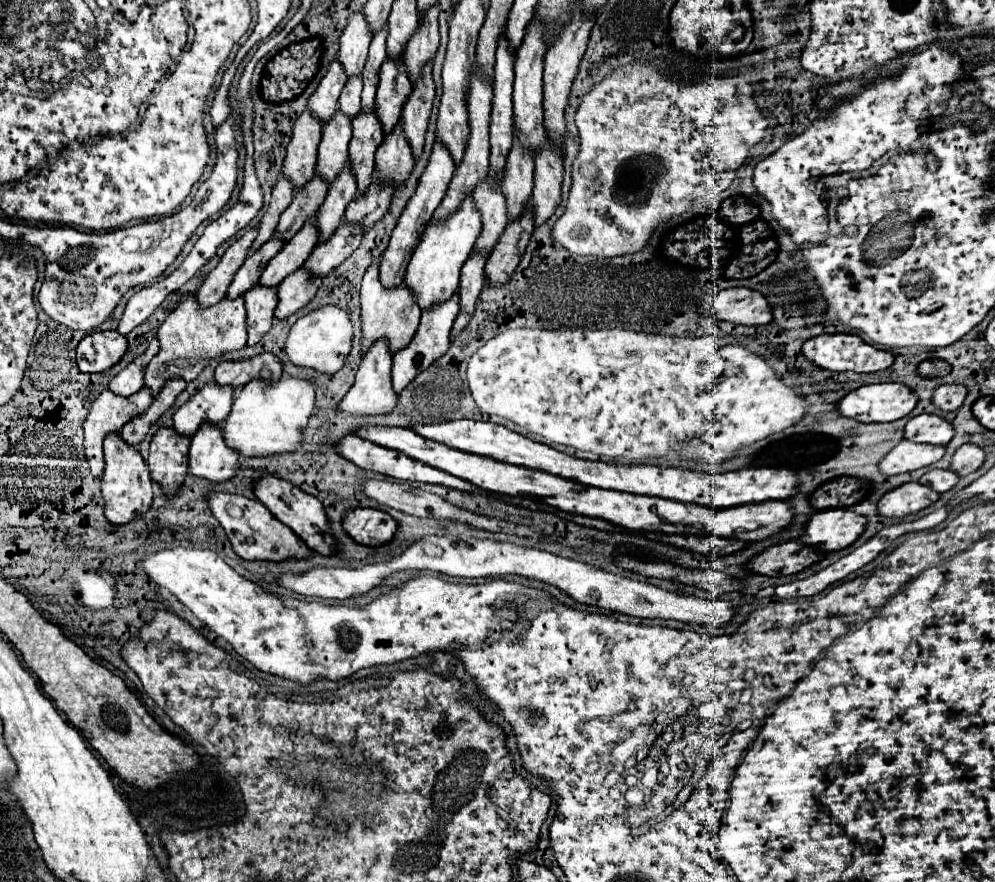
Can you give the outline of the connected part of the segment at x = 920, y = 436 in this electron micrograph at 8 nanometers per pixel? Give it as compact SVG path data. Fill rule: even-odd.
M921 414L921 416L909 418L905 426L905 438L911 442L945 446L953 438L953 426L937 414Z

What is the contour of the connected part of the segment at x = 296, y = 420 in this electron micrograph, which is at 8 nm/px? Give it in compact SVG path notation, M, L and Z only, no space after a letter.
M283 374L283 378L277 382L255 378L241 386L241 390L235 394L231 414L223 424L225 442L229 442L231 448L237 448L237 452L243 456L267 456L295 450L301 442L303 428L313 414L313 402L315 386L307 378L289 374Z

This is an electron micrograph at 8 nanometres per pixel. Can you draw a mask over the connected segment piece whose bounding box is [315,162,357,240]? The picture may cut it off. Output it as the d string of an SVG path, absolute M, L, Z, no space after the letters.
M347 162L345 168L339 172L339 176L329 184L329 192L325 196L325 202L321 204L317 212L317 228L319 228L319 240L329 236L343 220L345 206L349 204L349 198L357 192L357 180L351 170L351 164Z

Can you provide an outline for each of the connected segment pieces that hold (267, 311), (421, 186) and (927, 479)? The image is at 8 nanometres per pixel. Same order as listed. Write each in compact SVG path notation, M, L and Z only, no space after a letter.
M257 284L245 292L247 332L249 332L247 344L249 346L257 344L263 338L263 334L269 332L275 318L277 302L279 302L279 296L277 296L277 288L273 286L267 288L263 284Z
M435 138L435 144L433 144L431 156L429 156L429 164L427 164L425 172L421 174L413 196L409 198L403 214L399 216L399 220L393 228L391 242L389 242L387 250L381 254L381 282L385 282L385 286L397 286L397 282L403 282L409 254L413 254L413 246L417 246L417 234L421 234L421 230L425 228L425 222L429 222L435 208L441 204L441 198L445 196L445 186L449 184L449 178L453 176L453 166L455 166L455 162L453 162L451 152L439 138Z
M929 470L927 474L923 474L919 478L919 482L935 492L947 492L957 484L957 474L953 474L951 470Z

